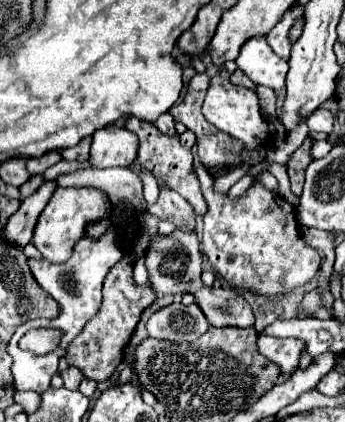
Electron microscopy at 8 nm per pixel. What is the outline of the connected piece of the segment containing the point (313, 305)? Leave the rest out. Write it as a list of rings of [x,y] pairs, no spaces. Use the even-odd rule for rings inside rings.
[[[318,289],[310,291],[304,295],[302,299],[302,305],[300,305],[300,315],[298,317],[304,317],[306,313],[314,313],[316,309],[320,309],[320,295],[318,295]]]

